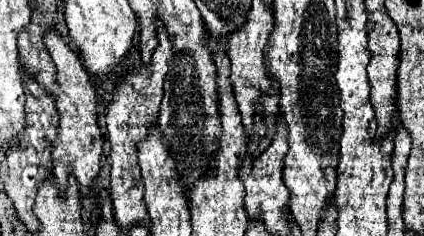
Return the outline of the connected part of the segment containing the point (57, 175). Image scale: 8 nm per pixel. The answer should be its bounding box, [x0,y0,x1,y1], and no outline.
[45,31,103,195]

